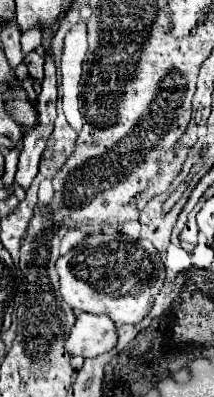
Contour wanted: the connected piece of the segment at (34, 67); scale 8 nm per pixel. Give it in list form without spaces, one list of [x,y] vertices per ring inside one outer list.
[[[32,51],[32,53],[30,53],[30,57],[26,57],[26,61],[24,61],[24,63],[28,65],[30,75],[34,75],[34,79],[36,79],[36,81],[42,81],[42,77],[44,77],[44,71],[42,71],[44,59],[42,59],[42,57],[38,57],[38,55]]]

